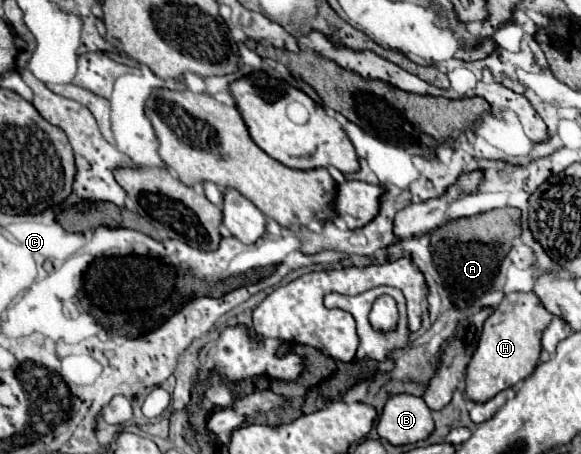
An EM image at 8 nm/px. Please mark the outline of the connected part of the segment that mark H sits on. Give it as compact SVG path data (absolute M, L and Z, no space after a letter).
M510 293L486 319L480 343L466 367L466 397L476 403L490 401L496 393L520 383L536 369L540 359L542 331L554 317L540 305L534 293Z

